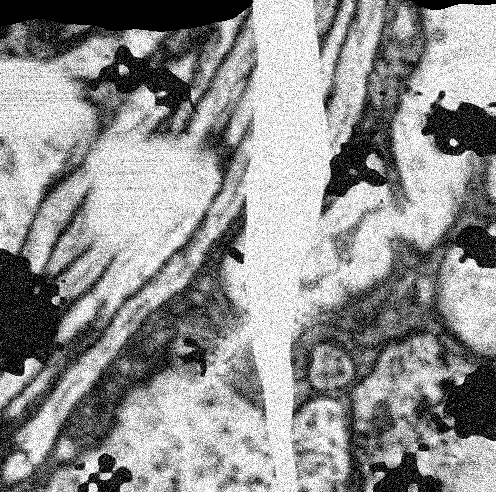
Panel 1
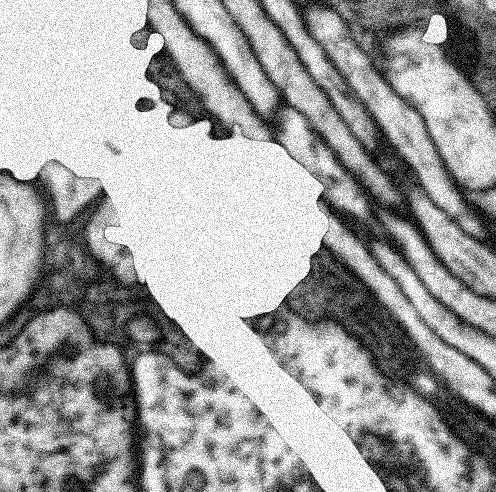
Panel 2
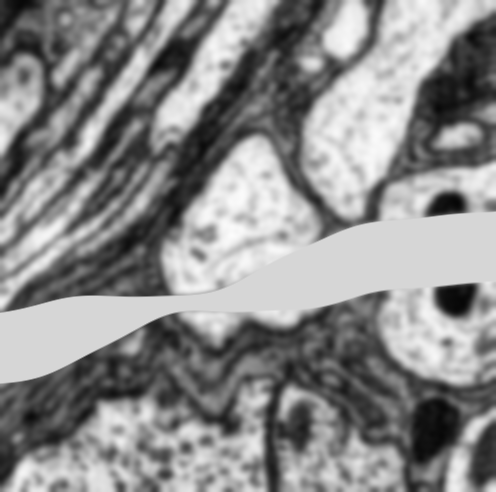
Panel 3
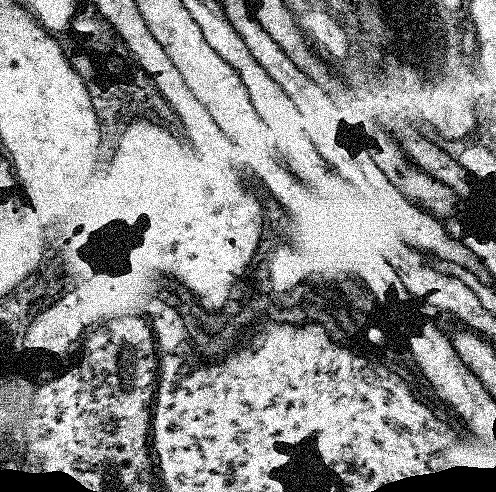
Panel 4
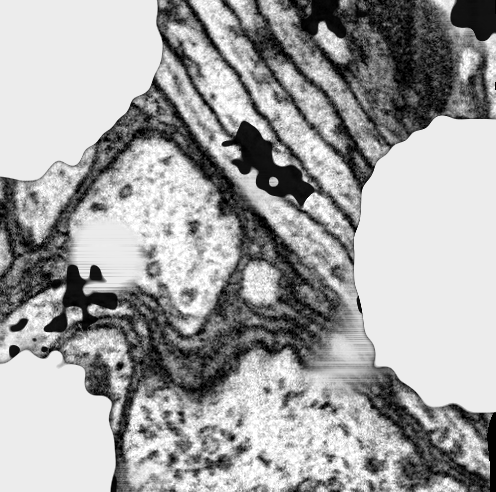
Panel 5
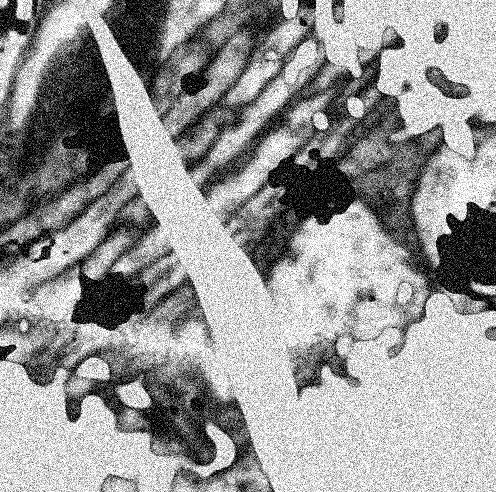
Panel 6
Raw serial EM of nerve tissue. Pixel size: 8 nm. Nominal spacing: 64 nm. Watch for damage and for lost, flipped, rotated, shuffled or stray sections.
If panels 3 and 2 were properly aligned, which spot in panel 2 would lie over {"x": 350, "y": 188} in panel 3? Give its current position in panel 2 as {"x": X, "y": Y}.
{"x": 66, "y": 191}

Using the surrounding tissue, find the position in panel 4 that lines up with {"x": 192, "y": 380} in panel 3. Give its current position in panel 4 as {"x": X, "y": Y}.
{"x": 230, "y": 307}

